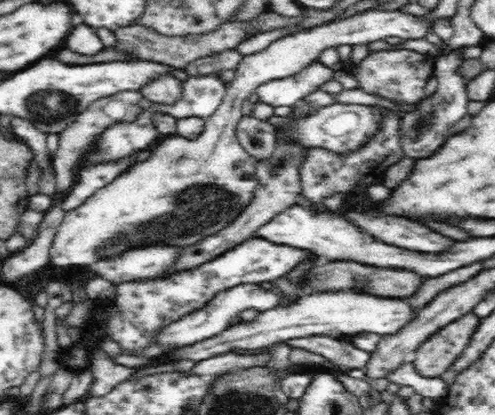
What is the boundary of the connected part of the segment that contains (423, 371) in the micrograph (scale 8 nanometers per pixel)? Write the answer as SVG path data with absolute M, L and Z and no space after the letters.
M466 314L439 328L411 355L416 371L424 378L438 378L468 344L477 324L474 314Z

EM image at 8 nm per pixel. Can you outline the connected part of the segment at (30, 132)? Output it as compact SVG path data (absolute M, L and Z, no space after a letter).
M12 118L8 128L30 147L33 152L33 160L37 162L40 171L48 172L52 169L51 155L48 156L50 152L46 148L46 136L48 134L21 118Z

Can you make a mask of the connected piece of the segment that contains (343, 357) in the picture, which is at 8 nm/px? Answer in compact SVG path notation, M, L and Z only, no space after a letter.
M328 335L289 338L288 340L276 341L265 347L274 348L278 344L292 349L308 350L312 354L320 354L322 358L326 358L334 366L334 372L363 369L370 356L369 352L356 348L351 340L340 340Z

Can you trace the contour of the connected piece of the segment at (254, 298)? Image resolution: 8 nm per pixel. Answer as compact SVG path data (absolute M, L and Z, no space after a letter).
M259 282L237 284L234 288L219 292L218 295L214 296L214 300L210 300L210 303L206 304L205 308L182 318L172 327L166 328L166 334L162 334L162 339L158 340L157 344L180 348L206 342L206 340L213 339L214 336L218 336L218 334L222 334L228 328L236 325L236 318L246 310L256 309L260 313L279 307L279 294L274 290L267 290Z

